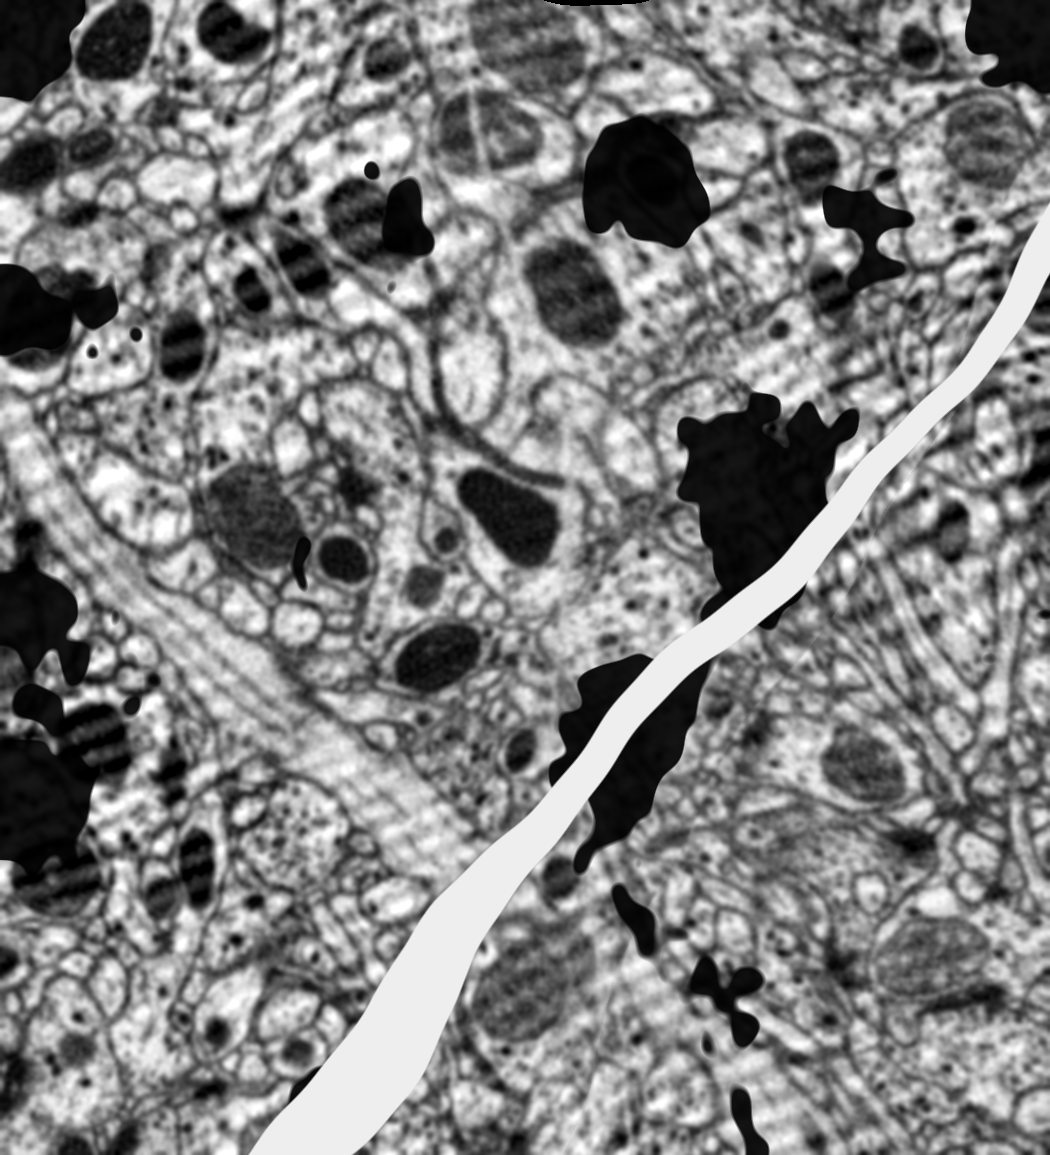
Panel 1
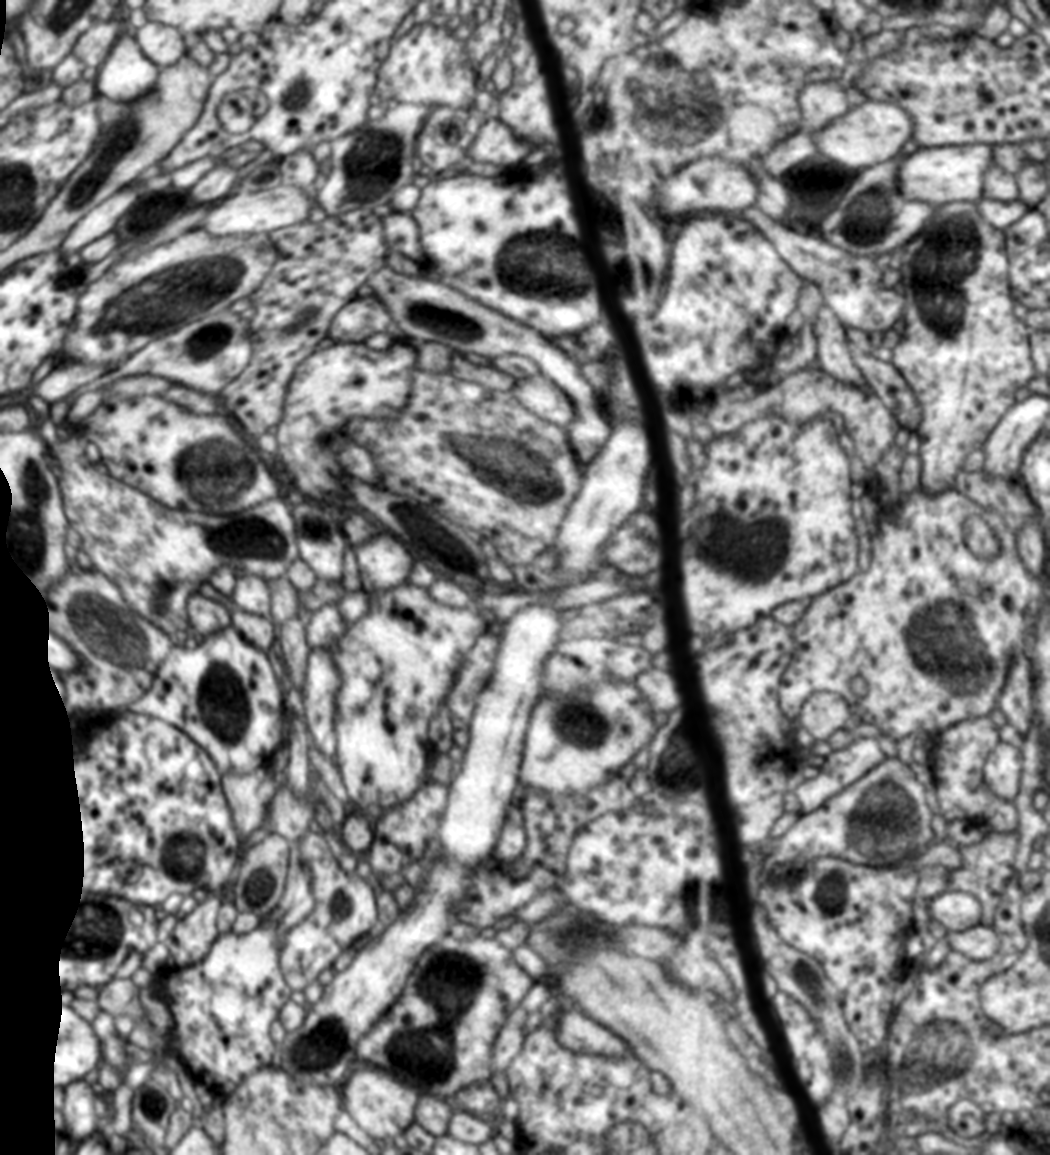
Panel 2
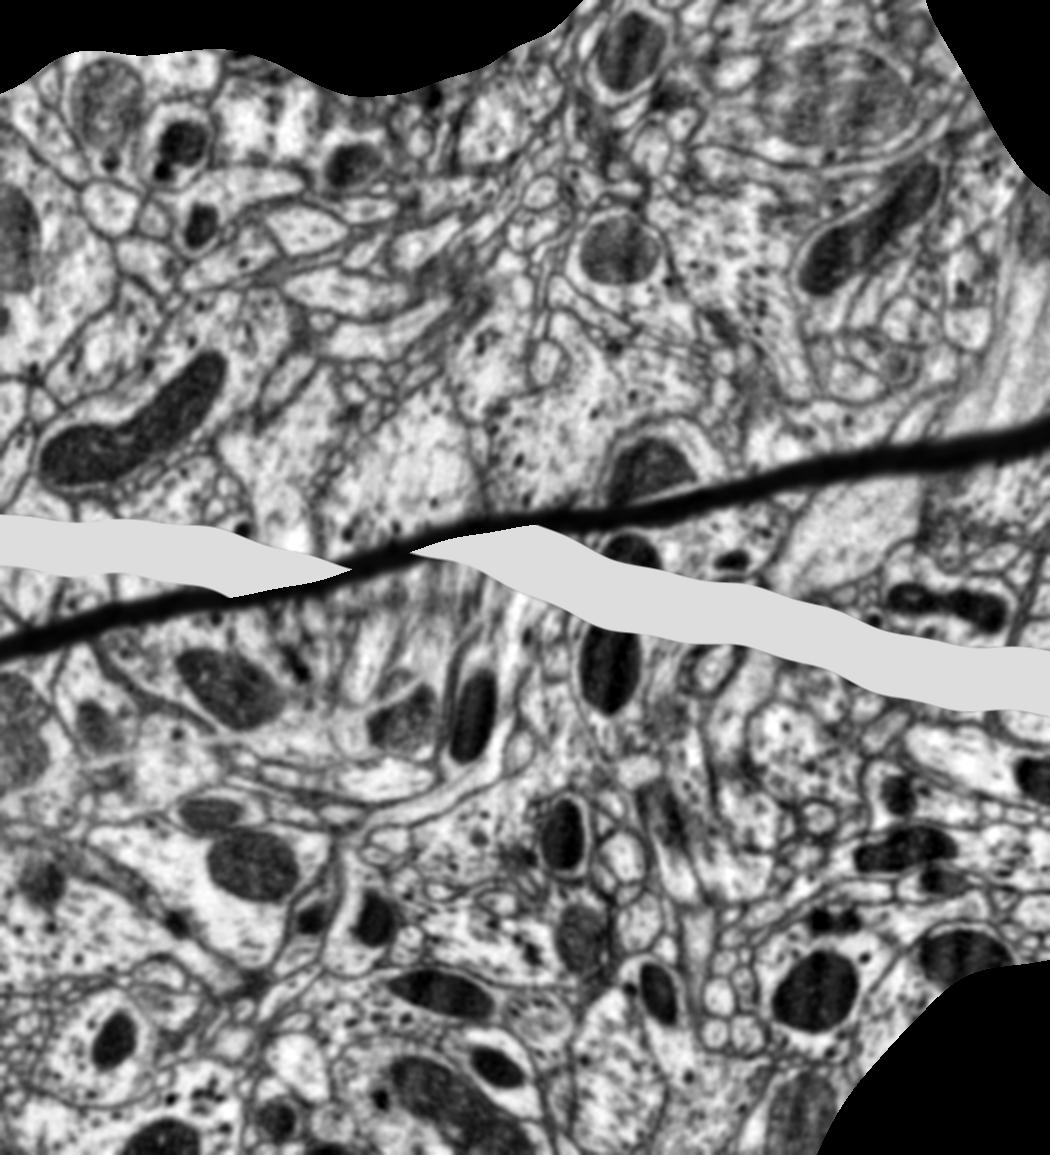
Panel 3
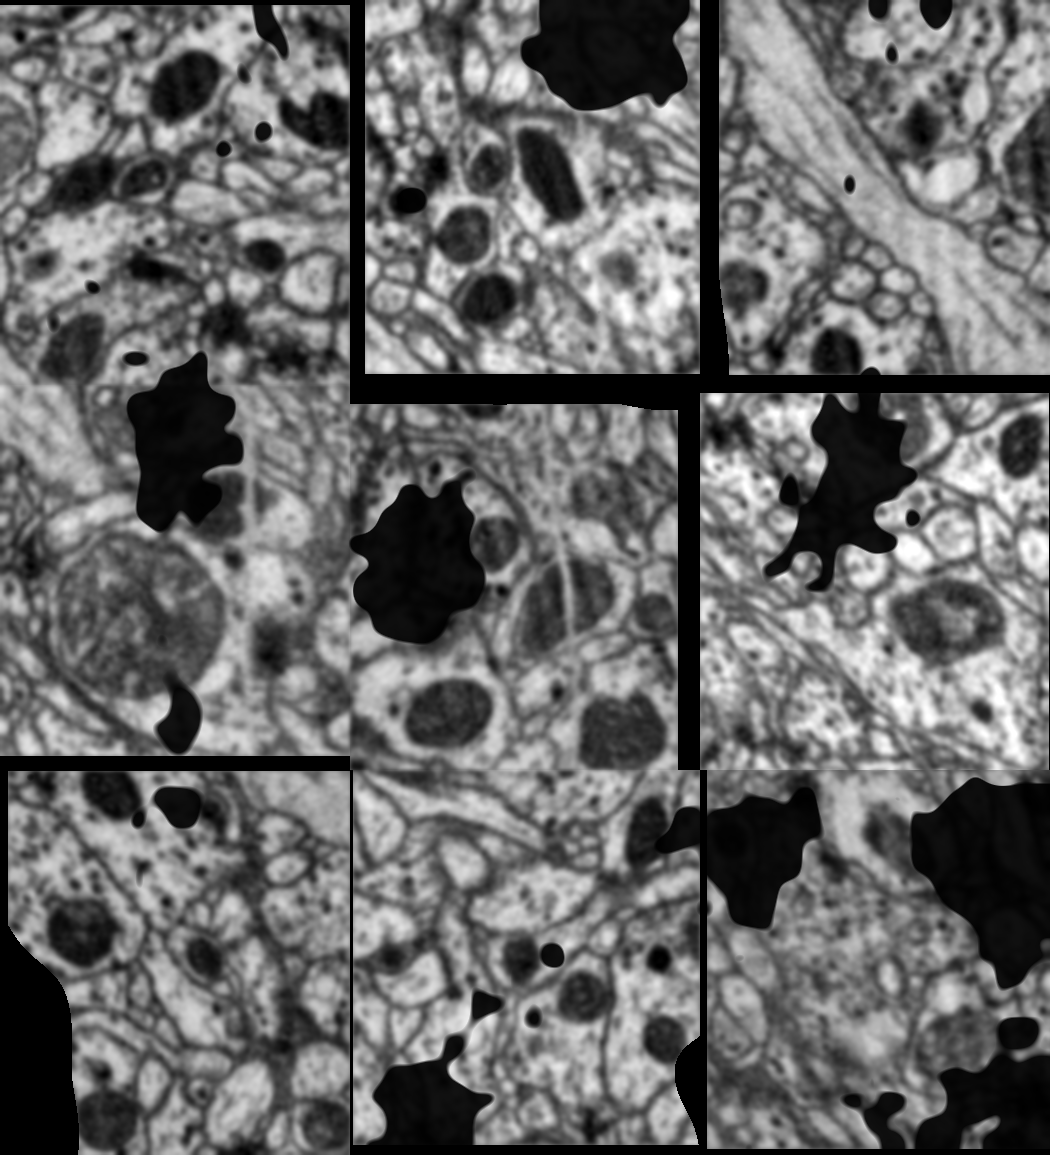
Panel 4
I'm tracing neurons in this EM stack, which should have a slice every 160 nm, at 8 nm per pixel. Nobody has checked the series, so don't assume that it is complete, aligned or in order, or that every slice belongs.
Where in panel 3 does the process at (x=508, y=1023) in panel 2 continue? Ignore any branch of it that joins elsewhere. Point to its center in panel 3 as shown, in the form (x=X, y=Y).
(x=997, y=557)

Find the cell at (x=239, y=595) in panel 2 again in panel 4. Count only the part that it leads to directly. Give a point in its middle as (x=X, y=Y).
(x=896, y=280)

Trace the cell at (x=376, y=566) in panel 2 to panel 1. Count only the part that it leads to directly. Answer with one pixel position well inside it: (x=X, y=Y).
(x=295, y=626)

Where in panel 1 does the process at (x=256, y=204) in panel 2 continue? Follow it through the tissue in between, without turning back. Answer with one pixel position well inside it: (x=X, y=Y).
(x=163, y=180)

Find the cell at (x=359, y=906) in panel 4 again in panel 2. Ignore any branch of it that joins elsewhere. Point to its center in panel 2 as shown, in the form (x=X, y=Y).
(x=869, y=136)

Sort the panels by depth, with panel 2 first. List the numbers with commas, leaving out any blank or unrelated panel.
2, 3, 1, 4

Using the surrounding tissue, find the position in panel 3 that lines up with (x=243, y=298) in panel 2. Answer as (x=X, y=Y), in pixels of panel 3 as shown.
(x=418, y=1042)

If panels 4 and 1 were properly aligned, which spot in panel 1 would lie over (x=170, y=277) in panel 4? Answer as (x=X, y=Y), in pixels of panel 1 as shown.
(x=123, y=236)

